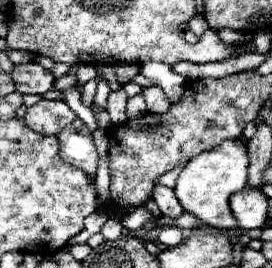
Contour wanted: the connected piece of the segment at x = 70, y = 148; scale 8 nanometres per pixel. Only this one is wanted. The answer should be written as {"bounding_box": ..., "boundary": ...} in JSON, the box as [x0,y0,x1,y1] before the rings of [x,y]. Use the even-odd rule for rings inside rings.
{"bounding_box":[57,119,99,177],"boundary":[[[75,119],[69,123],[69,127],[65,127],[65,131],[61,131],[61,135],[57,135],[57,139],[61,145],[61,159],[93,177],[97,171],[99,155],[87,125],[81,119]]]}

